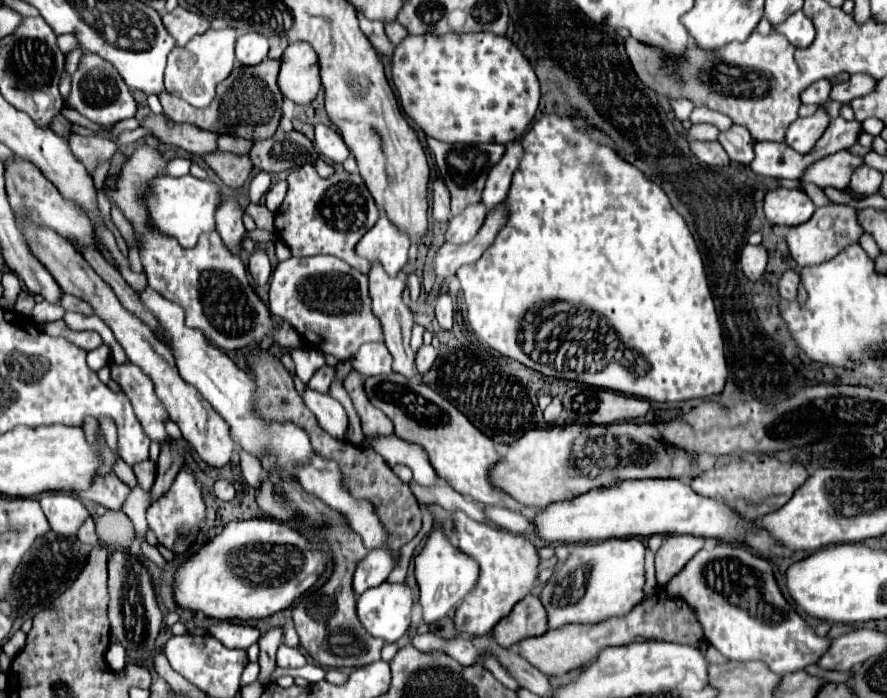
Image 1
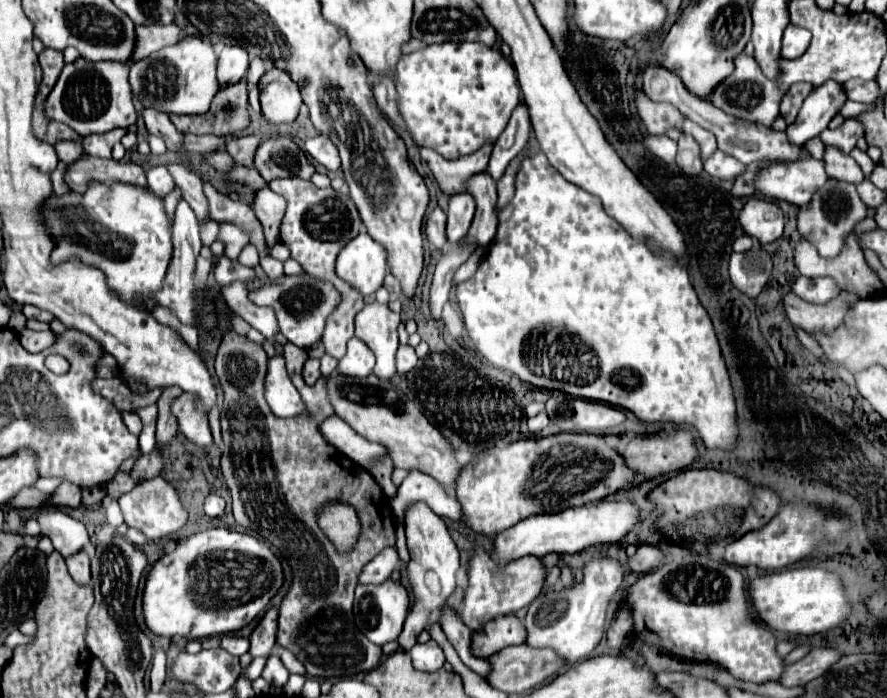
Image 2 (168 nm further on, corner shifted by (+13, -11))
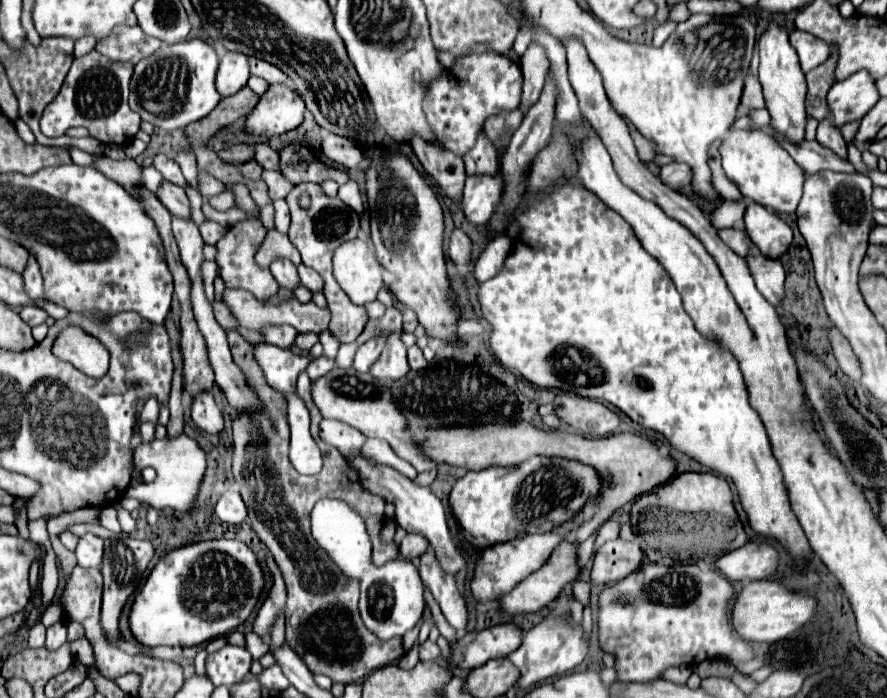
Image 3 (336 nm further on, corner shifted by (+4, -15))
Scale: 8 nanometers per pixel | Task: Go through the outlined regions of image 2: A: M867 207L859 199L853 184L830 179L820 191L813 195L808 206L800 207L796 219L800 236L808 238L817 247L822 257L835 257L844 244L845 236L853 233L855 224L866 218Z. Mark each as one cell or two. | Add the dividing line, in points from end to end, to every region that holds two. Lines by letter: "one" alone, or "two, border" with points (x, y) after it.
A: one

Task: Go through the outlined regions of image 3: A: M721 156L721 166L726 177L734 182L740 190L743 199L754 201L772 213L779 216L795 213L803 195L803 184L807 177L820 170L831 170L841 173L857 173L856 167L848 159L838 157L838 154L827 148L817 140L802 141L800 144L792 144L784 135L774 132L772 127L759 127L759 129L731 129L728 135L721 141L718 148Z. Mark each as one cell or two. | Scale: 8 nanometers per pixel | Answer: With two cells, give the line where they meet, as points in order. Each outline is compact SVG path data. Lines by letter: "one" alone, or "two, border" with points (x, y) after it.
A: two, border (766, 128), (787, 152), (807, 176)

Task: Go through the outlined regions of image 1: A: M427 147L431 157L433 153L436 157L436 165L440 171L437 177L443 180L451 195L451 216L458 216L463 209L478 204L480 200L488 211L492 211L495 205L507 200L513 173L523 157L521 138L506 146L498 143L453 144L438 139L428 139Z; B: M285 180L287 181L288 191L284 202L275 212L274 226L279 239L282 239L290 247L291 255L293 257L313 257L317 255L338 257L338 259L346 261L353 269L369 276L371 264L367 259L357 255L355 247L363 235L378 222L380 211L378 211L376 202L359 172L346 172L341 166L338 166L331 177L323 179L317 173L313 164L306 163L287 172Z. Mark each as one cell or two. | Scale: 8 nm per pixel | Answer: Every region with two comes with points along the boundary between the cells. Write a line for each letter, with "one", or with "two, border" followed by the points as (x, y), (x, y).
A: two, border (505, 146), (500, 159), (486, 176), (481, 199)
B: one

